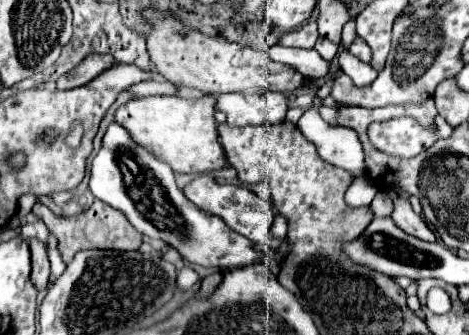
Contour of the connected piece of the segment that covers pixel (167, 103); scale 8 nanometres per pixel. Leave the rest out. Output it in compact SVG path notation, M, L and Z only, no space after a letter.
M203 95L199 99L187 97L141 97L121 105L115 121L127 129L131 139L167 163L175 173L209 173L223 169L227 163L225 151L219 143L215 123L215 99Z

